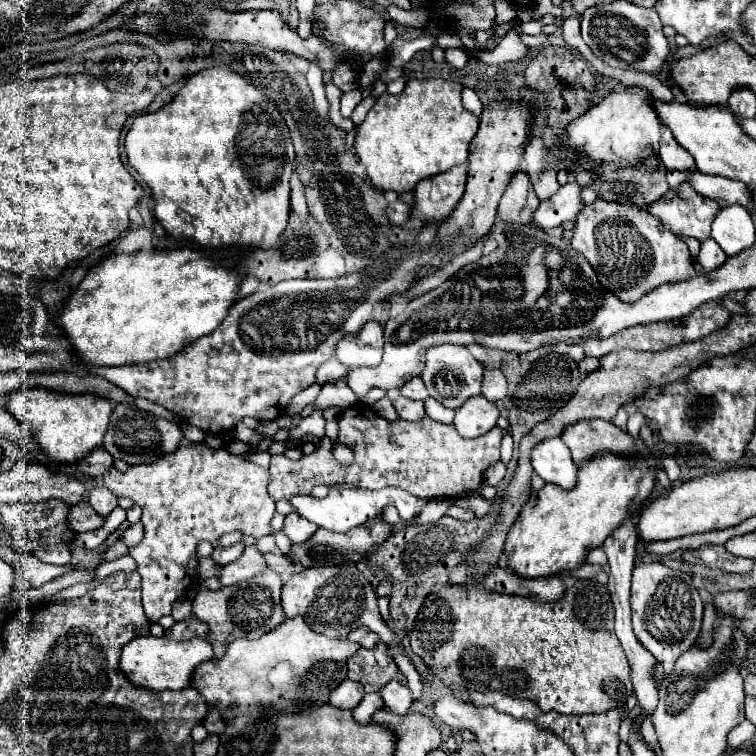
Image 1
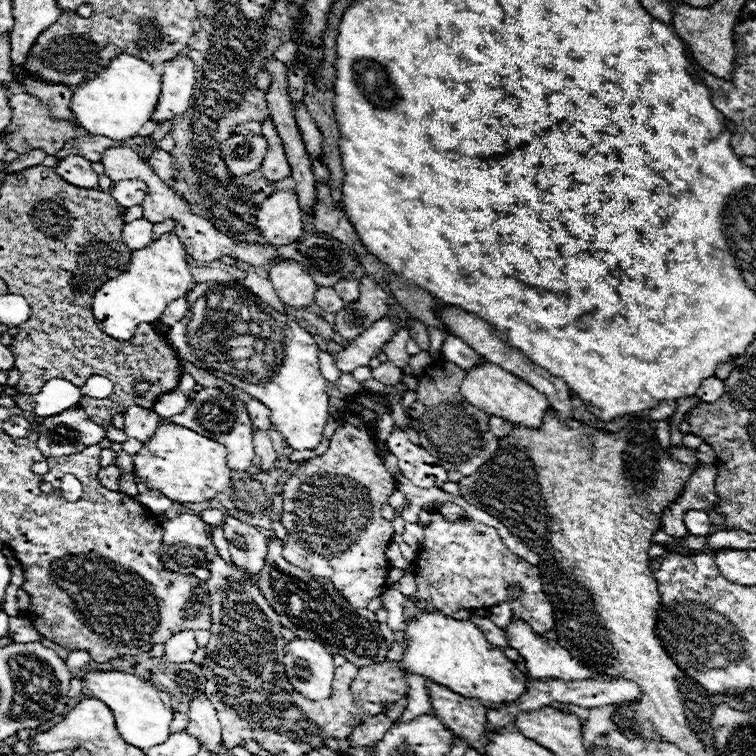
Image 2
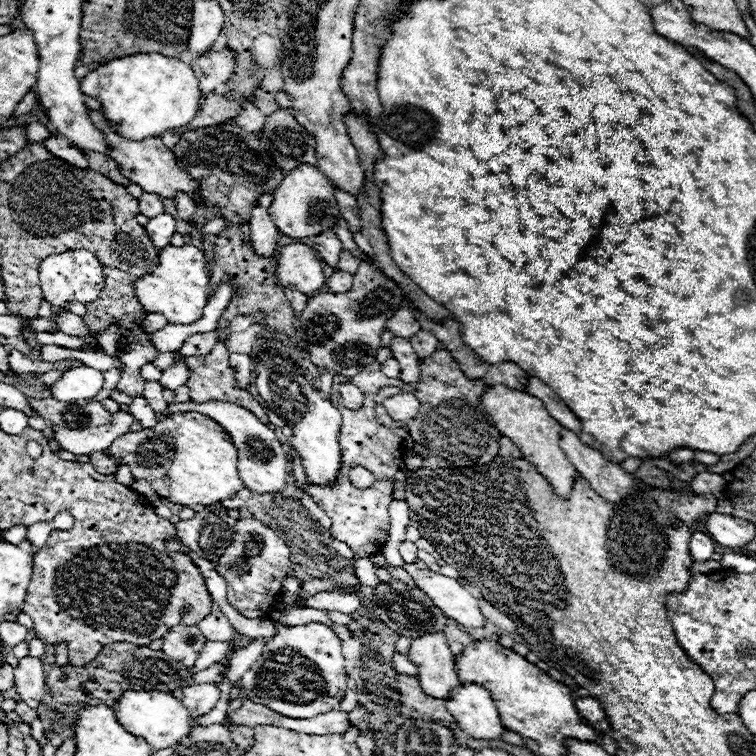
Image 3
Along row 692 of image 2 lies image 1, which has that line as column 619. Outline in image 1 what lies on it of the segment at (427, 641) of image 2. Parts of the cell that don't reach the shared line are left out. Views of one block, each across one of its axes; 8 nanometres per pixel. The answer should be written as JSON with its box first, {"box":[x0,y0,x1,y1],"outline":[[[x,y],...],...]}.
{"box":[504,454,656,578],"outline":[[[602,454],[592,458],[578,470],[578,484],[572,490],[562,490],[560,486],[546,484],[542,490],[532,492],[528,502],[522,506],[518,520],[508,530],[508,536],[504,542],[508,568],[522,578],[548,578],[558,572],[580,568],[586,562],[586,554],[592,548],[602,546],[604,540],[612,534],[612,530],[620,522],[624,522],[624,518],[630,516],[628,506],[632,504],[632,500],[642,502],[650,496],[654,488],[654,478],[656,478],[656,470],[648,466],[648,460],[644,456],[628,460],[616,454]]]}

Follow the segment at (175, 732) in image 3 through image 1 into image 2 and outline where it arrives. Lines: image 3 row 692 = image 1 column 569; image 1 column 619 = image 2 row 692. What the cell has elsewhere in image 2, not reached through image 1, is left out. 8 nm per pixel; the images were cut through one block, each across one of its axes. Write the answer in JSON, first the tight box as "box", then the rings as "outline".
{"box":[84,672,172,750],"outline":[[[90,672],[84,678],[84,688],[92,692],[94,698],[104,702],[116,718],[116,730],[124,742],[130,746],[138,746],[140,750],[150,750],[156,744],[166,742],[170,736],[170,722],[172,722],[172,706],[170,696],[164,690],[158,690],[148,680],[142,680],[136,674],[126,672]]]}

